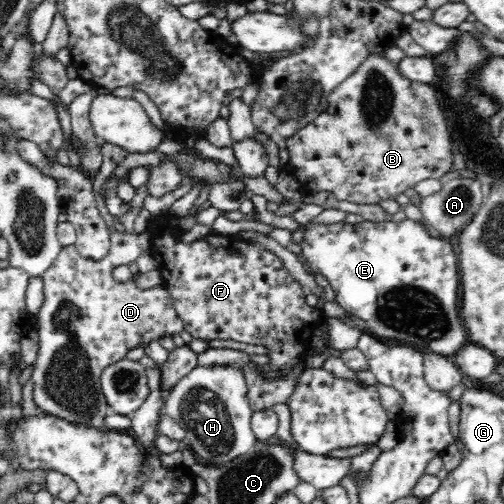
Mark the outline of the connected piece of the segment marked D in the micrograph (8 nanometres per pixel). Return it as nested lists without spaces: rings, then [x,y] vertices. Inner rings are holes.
[[[102,144],[103,163],[94,177],[93,189],[96,209],[109,227],[110,250],[100,261],[92,261],[81,257],[75,245],[64,247],[57,260],[42,274],[45,297],[36,315],[39,351],[31,375],[34,402],[44,414],[98,429],[104,416],[111,412],[100,387],[102,370],[124,359],[134,346],[146,347],[152,340],[170,337],[184,329],[182,319],[168,301],[164,286],[140,289],[136,281],[140,272],[127,282],[117,282],[112,277],[116,266],[130,264],[142,252],[151,251],[151,236],[156,230],[149,227],[141,234],[128,231],[122,234],[113,227],[115,218],[109,213],[99,191],[128,153],[117,145]]]

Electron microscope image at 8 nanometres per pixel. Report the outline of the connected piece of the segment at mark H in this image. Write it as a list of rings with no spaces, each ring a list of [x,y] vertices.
[[[198,365],[166,392],[162,412],[174,419],[184,429],[185,438],[190,442],[191,450],[198,461],[214,466],[224,464],[246,454],[257,442],[250,424],[250,414],[253,410],[247,397],[248,389],[245,371],[240,367]]]

